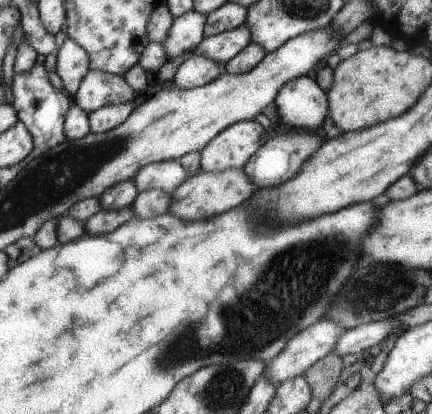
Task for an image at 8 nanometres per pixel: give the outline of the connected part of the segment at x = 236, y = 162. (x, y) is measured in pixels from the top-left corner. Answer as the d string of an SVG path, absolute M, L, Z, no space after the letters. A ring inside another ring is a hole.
M242 120L215 135L201 151L201 169L221 172L240 169L268 141L268 133L260 123Z

